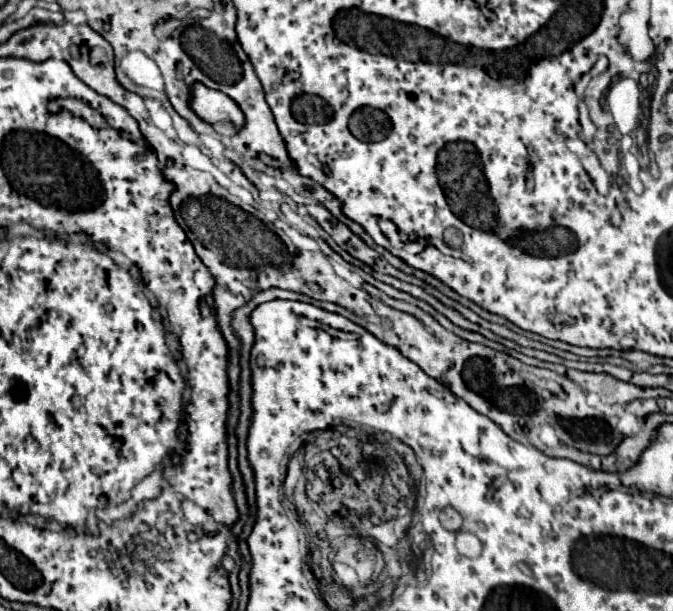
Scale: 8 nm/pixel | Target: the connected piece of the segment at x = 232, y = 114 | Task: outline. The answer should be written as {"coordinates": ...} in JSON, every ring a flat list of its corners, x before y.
{"coordinates":[[200,82,192,84,190,88,190,108,208,124,232,122,236,130,244,128,246,124,244,112,230,96,226,96,224,92,216,92]]}

